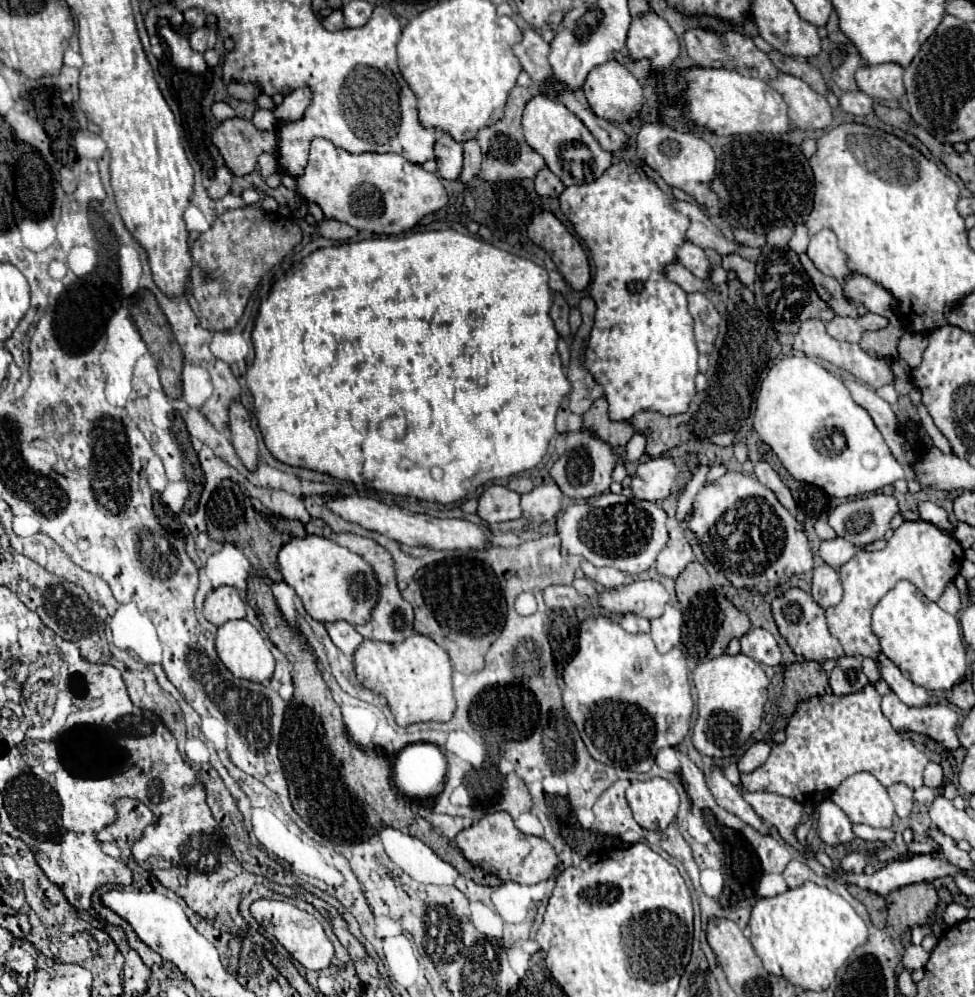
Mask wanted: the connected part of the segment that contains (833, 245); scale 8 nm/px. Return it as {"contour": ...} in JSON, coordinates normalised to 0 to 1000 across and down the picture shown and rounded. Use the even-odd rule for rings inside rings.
{"contour":[[[843,230],[831,240],[829,246],[829,258],[835,262],[835,266],[849,278],[859,280],[866,284],[866,278],[870,278],[874,272],[870,270],[868,258],[859,248],[857,236],[851,230]]]}

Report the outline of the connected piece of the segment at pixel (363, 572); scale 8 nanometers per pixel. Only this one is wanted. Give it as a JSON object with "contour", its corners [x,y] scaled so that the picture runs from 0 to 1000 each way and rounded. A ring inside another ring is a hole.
{"contour":[[[314,537],[314,539],[304,539],[295,543],[287,555],[285,555],[285,571],[291,579],[291,583],[304,591],[304,597],[310,601],[314,613],[328,625],[343,625],[343,623],[357,623],[361,627],[371,627],[379,621],[382,609],[388,603],[388,583],[384,579],[382,569],[365,555],[357,553],[355,549],[347,547],[345,543],[328,537]]]}

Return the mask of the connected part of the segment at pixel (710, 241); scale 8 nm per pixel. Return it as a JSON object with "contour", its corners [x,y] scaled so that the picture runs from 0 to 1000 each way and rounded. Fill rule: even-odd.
{"contour":[[[689,200],[689,208],[695,214],[702,214],[704,218],[708,218],[708,228],[704,234],[704,240],[710,242],[712,246],[720,248],[720,250],[732,250],[738,256],[749,256],[753,252],[757,252],[757,244],[747,242],[738,230],[722,216],[722,212],[706,202],[697,202],[697,200]]]}

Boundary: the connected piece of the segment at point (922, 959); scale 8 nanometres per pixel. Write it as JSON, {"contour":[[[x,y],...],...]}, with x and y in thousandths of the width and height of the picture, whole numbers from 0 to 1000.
{"contour":[[[931,946],[929,954],[927,954],[927,960],[925,960],[925,968],[927,968],[929,972],[933,972],[933,974],[935,974],[935,970],[948,970],[950,964],[952,964],[952,958],[954,958],[954,956],[948,954],[944,948]]]}

